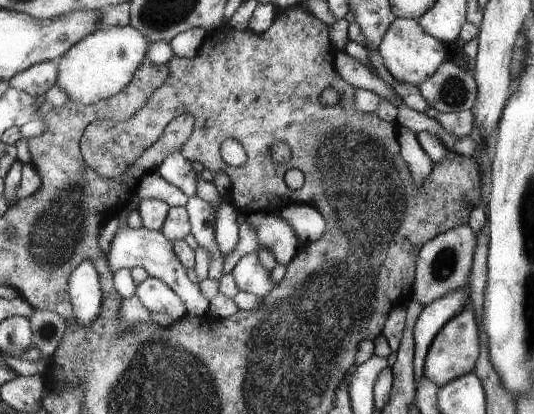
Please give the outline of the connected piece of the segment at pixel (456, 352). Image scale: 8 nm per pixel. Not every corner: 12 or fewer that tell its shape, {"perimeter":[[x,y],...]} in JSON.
{"perimeter":[[472,306],[448,320],[423,375],[440,386],[470,374],[482,345]]}

